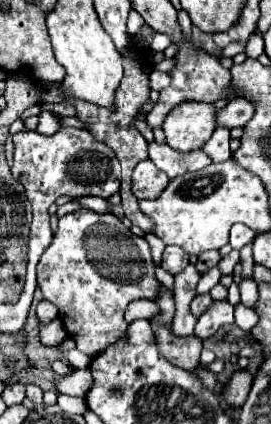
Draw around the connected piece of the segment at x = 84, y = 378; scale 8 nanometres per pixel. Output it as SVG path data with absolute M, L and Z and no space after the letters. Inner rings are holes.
M78 369L73 374L57 380L55 390L59 394L71 394L71 396L85 398L85 394L89 392L91 384L93 384L93 378L91 378L90 369Z

